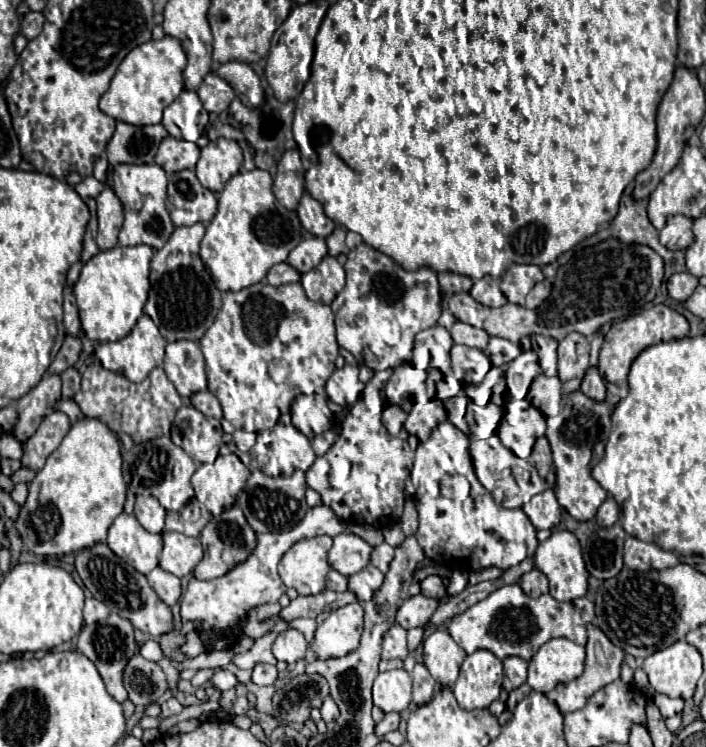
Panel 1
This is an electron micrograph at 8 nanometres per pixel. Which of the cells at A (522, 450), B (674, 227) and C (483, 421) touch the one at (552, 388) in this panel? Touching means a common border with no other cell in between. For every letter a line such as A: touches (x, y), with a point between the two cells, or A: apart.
A: touches (539, 410)
B: apart
C: apart

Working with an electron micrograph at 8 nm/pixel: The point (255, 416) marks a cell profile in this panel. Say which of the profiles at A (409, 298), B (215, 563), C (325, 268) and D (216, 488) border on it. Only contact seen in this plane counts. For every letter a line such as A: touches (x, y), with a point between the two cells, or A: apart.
A: touches (335, 326)
B: apart
C: touches (311, 299)
D: apart

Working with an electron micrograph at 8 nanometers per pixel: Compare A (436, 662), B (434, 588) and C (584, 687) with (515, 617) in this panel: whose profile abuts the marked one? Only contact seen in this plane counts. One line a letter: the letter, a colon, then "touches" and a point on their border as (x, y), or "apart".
A: touches (456, 642)
B: apart
C: touches (586, 632)

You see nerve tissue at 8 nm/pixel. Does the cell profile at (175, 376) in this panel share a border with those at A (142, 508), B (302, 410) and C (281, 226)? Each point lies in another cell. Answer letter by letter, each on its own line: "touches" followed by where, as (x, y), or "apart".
A: apart
B: apart
C: apart

